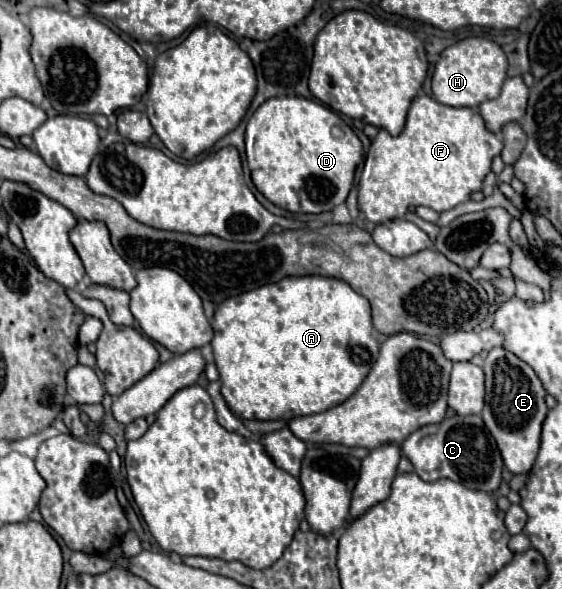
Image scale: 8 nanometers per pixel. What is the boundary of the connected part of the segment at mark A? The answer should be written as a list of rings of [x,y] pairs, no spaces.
[[[303,275],[303,277],[283,277],[277,283],[271,285],[263,285],[259,289],[247,291],[243,295],[237,297],[229,297],[225,299],[217,309],[215,309],[215,317],[213,317],[213,357],[221,375],[221,383],[223,383],[223,397],[227,401],[227,405],[231,407],[233,413],[241,415],[243,419],[293,419],[293,417],[301,417],[301,415],[315,415],[315,413],[323,413],[339,403],[343,403],[345,399],[349,399],[357,387],[363,383],[363,379],[367,377],[371,365],[375,363],[377,355],[379,355],[379,343],[373,337],[373,323],[371,323],[371,307],[367,303],[367,299],[359,293],[355,293],[345,281],[341,279],[333,279],[333,277],[321,277],[321,275]]]

